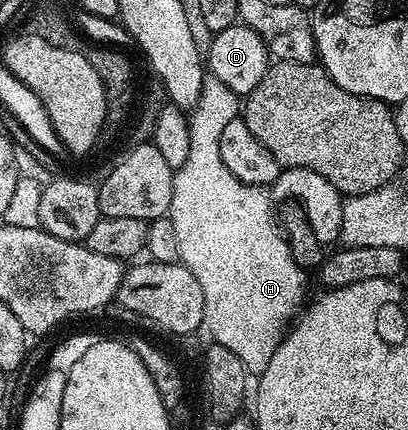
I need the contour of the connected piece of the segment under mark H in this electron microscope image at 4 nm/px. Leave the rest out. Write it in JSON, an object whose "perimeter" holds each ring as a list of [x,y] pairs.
{"perimeter":[[[203,77],[200,100],[196,100],[188,116],[188,160],[184,160],[184,164],[180,164],[180,168],[174,171],[172,204],[168,217],[172,220],[172,228],[176,228],[181,265],[186,266],[192,276],[196,276],[200,292],[204,292],[202,324],[205,333],[210,333],[217,345],[229,348],[235,356],[240,356],[240,364],[244,364],[247,375],[261,376],[264,368],[268,368],[268,360],[272,360],[276,348],[282,343],[292,319],[303,305],[302,297],[306,294],[308,274],[296,264],[296,260],[292,260],[290,243],[286,241],[276,221],[271,195],[261,186],[249,186],[236,180],[236,176],[228,172],[224,160],[220,160],[220,136],[228,120],[239,117],[239,114],[239,95],[234,94],[232,88],[224,88],[220,80]]]}

